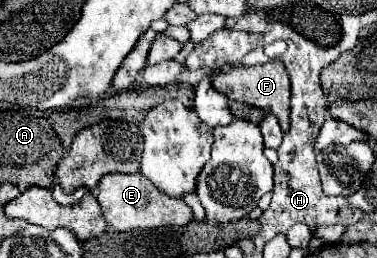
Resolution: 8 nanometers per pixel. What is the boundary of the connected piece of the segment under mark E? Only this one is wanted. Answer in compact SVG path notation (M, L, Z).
M142 173L136 175L104 175L98 183L98 203L102 207L104 219L116 229L116 231L130 231L130 229L154 229L164 225L186 225L192 219L190 207L184 203L184 199L172 199L164 193L160 193L152 181L148 181Z

